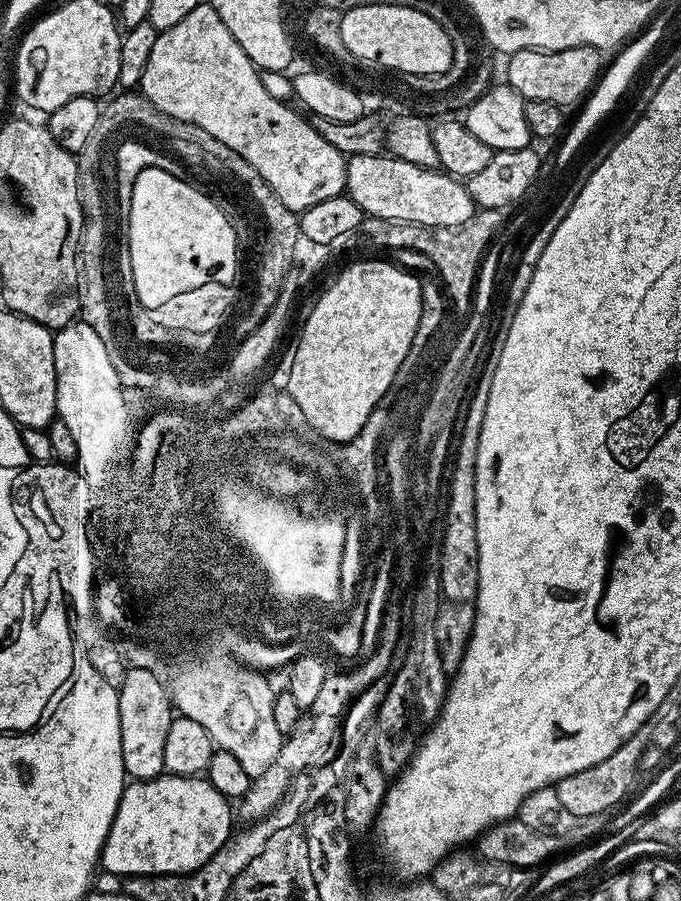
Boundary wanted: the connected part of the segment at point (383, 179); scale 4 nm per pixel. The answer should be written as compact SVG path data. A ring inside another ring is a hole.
M391 154L347 157L346 195L364 211L365 216L401 220L427 228L462 226L478 211L467 187L457 177L436 168L414 166Z

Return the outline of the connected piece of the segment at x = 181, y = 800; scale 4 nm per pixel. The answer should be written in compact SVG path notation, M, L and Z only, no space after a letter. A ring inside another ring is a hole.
M165 774L156 776L153 780L132 780L125 783L124 793L118 802L118 810L114 822L108 831L108 837L104 843L104 849L100 852L99 867L105 873L116 875L118 877L126 876L182 876L185 872L193 872L198 870L198 866L202 866L206 862L210 862L210 858L214 858L214 854L218 854L218 850L223 846L228 837L233 835L232 816L234 820L234 808L231 808L229 797L223 796L218 790L214 790L214 786L208 779L200 776L173 776Z

